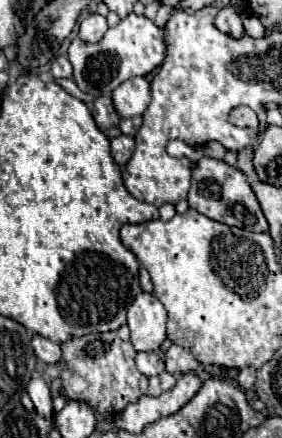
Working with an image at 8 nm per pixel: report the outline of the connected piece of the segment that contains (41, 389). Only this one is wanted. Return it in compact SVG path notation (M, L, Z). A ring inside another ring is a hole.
M33 378L27 384L27 394L35 404L35 410L39 416L43 418L51 418L53 416L53 398L51 398L51 390L47 386L47 382L43 378Z

